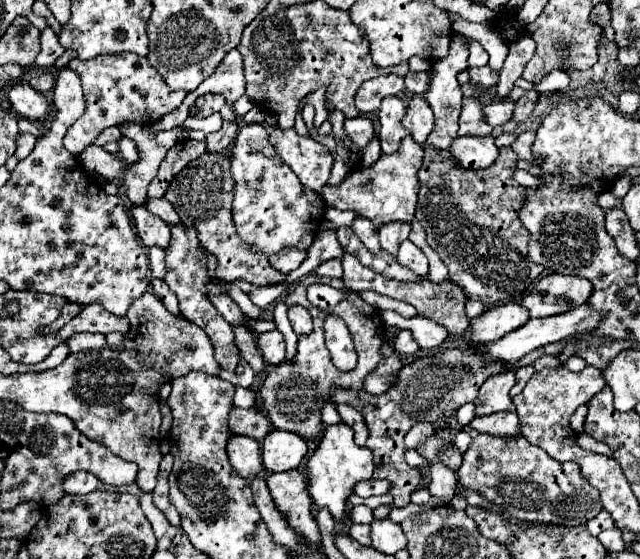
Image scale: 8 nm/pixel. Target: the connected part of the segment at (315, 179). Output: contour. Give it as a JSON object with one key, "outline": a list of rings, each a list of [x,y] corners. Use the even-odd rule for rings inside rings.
{"outline":[[[278,127],[270,133],[270,143],[274,145],[282,163],[286,163],[300,179],[302,185],[312,191],[320,191],[326,185],[334,157],[326,147],[322,147],[312,137],[300,137],[294,129],[282,131]]]}

